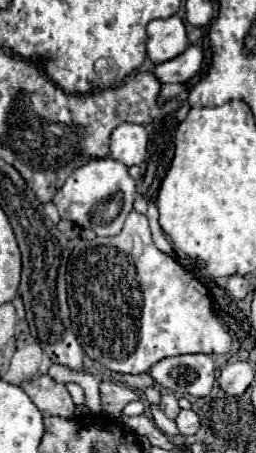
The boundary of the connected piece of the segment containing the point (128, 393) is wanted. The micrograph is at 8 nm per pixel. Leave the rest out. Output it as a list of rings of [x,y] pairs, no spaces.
[[[103,381],[99,385],[101,399],[101,414],[109,415],[113,419],[117,419],[123,411],[123,407],[129,401],[137,401],[141,399],[141,395],[133,389],[129,389],[127,385],[119,385],[119,383],[111,383],[111,381]]]

